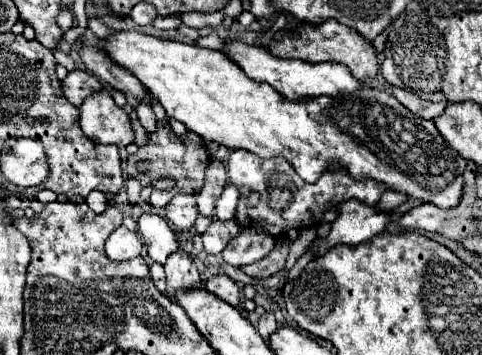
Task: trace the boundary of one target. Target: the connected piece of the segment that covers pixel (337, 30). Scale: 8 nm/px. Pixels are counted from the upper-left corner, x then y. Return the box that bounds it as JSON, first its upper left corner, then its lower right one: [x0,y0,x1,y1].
[268,18,378,80]

